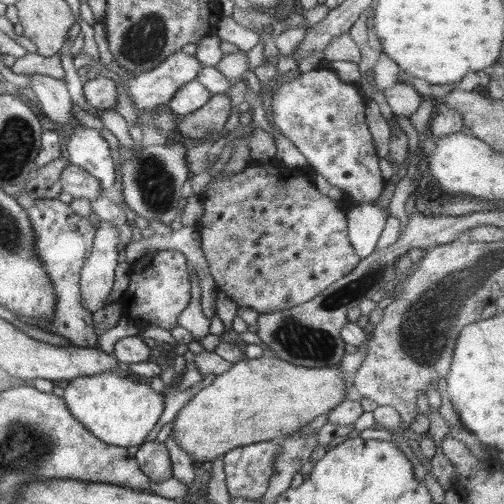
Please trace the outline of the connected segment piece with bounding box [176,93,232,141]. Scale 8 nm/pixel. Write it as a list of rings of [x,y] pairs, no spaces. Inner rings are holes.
[[[229,93],[212,95],[202,108],[182,115],[180,122],[176,123],[177,132],[198,141],[208,132],[223,133],[231,108]]]

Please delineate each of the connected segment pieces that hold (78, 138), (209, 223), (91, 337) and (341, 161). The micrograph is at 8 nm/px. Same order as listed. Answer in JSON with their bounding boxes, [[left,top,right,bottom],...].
[[67,123,114,190],[197,162,361,313],[25,198,98,348],[273,68,386,205]]

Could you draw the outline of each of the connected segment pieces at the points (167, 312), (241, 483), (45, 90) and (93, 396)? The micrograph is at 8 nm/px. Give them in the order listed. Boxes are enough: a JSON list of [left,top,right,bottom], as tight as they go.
[[124,250,191,333],[223,441,278,501],[26,74,72,126],[62,368,165,449]]

